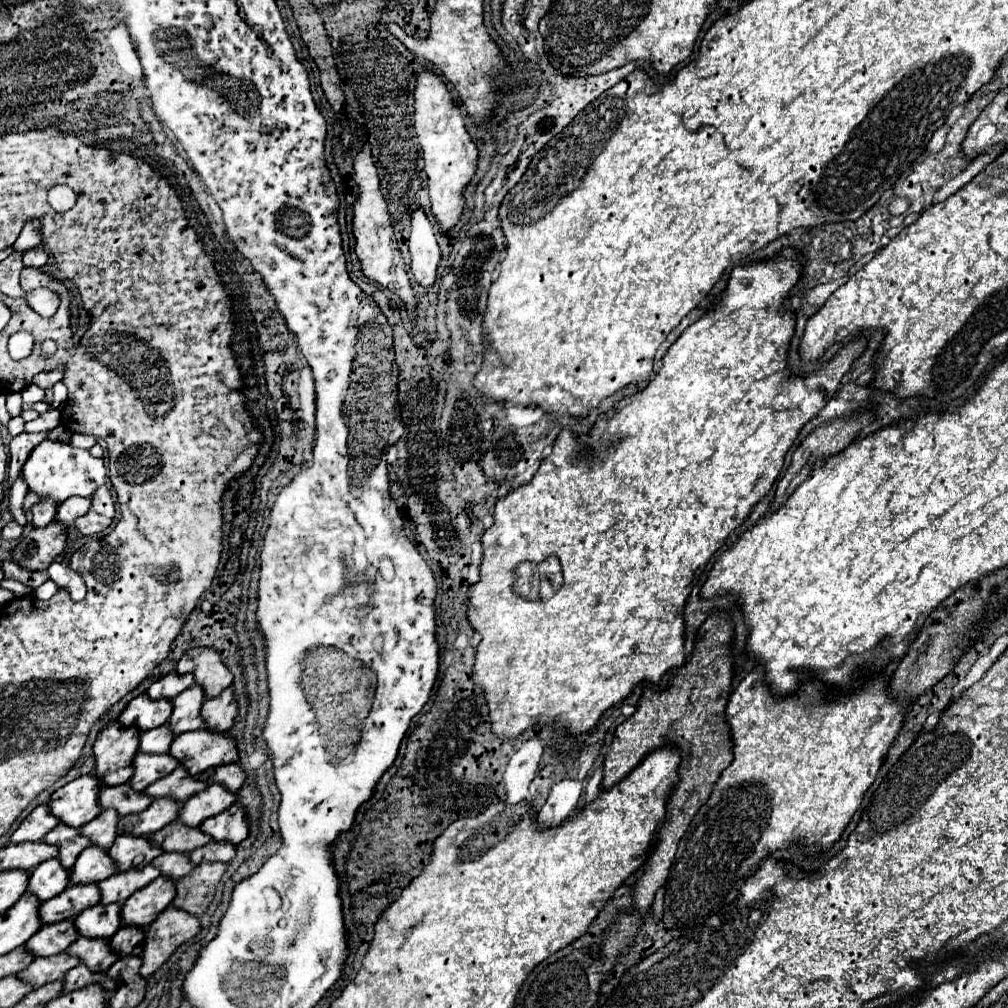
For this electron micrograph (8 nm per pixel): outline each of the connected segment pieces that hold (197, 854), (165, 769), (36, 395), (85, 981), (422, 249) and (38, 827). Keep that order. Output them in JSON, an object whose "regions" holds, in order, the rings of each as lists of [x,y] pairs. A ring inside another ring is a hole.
{"regions":[[[[210,841],[208,845],[196,849],[190,857],[198,865],[202,861],[232,861],[236,855],[236,845],[234,843],[214,843]]],[[[138,753],[134,759],[134,775],[128,781],[136,791],[144,791],[150,783],[166,777],[170,771],[174,771],[180,763],[172,759],[170,753],[162,755],[150,755],[150,753]]],[[[28,385],[24,391],[22,391],[22,397],[24,397],[24,403],[38,403],[38,401],[46,401],[46,403],[50,403],[50,399],[46,399],[46,393],[44,393],[44,389],[40,389],[38,385]]],[[[78,965],[78,967],[74,967],[74,969],[70,969],[66,973],[66,977],[64,977],[64,991],[70,993],[70,991],[74,991],[78,987],[86,987],[90,983],[102,983],[102,985],[106,985],[104,983],[106,979],[110,979],[106,973],[102,973],[102,971],[90,971],[86,965]]],[[[422,209],[412,213],[412,233],[410,233],[410,255],[412,273],[418,285],[432,287],[436,281],[440,265],[440,247],[434,235],[434,227]]],[[[48,805],[36,807],[22,823],[20,827],[12,833],[10,841],[12,843],[22,843],[22,841],[40,841],[48,831],[52,831],[58,825],[58,817],[50,815]]]]}

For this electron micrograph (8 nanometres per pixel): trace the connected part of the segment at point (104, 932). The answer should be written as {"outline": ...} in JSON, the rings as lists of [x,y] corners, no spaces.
{"outline":[[[98,903],[98,905],[88,907],[86,911],[82,911],[74,919],[74,925],[78,927],[78,933],[82,937],[90,937],[90,939],[102,937],[102,939],[108,939],[122,925],[120,909],[122,909],[120,903],[114,903],[114,905]]]}

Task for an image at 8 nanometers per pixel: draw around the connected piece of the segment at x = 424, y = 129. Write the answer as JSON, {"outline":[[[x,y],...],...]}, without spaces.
{"outline":[[[422,71],[414,91],[416,97],[416,133],[424,151],[424,171],[428,175],[428,191],[432,203],[432,215],[444,235],[448,235],[464,211],[464,189],[472,181],[478,165],[478,149],[470,139],[458,103],[448,87],[432,71]]]}

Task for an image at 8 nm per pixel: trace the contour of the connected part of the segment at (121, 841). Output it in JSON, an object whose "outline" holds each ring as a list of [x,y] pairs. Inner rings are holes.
{"outline":[[[118,835],[108,853],[118,863],[120,871],[128,871],[128,869],[142,869],[164,851],[158,847],[158,843],[150,843],[148,837]]]}

